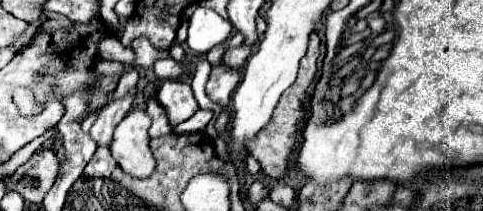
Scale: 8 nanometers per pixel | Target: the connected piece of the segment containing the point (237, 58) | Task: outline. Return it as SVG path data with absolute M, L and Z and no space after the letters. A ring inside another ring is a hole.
M236 47L236 49L226 49L224 53L224 63L232 69L242 69L246 59L250 57L252 49L250 47Z

